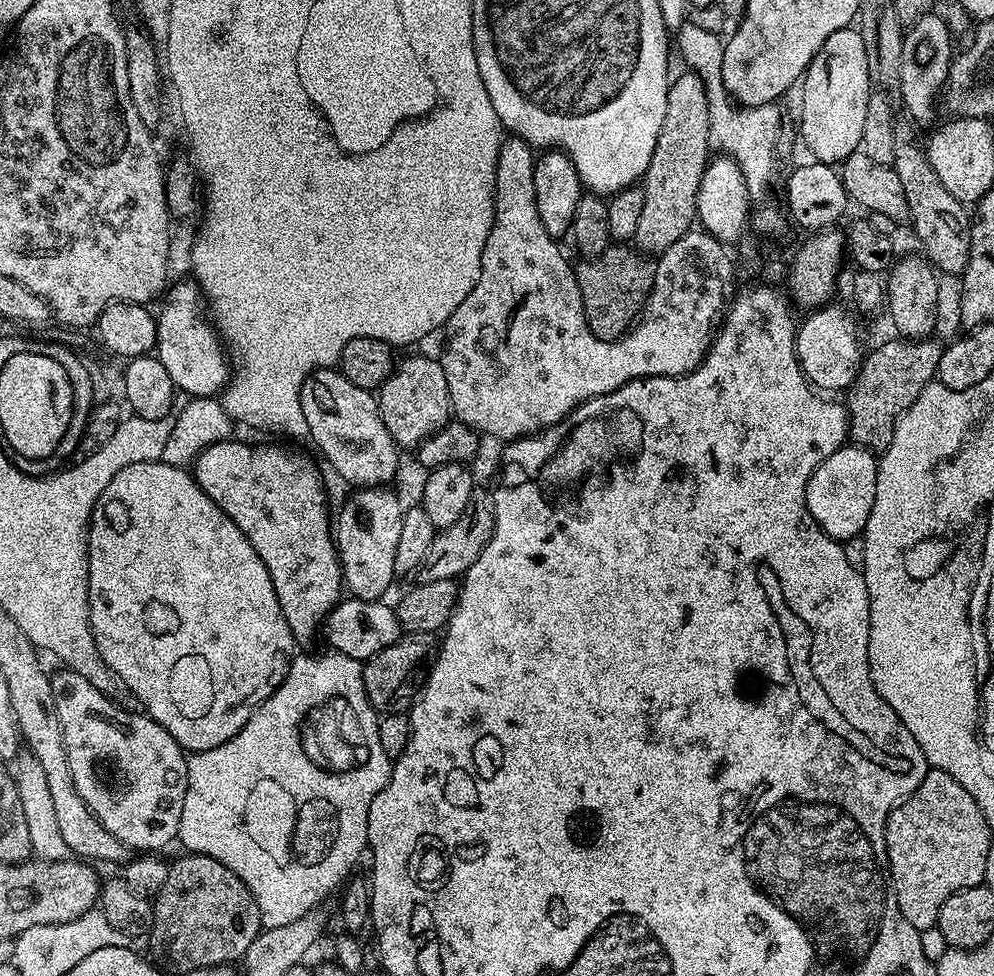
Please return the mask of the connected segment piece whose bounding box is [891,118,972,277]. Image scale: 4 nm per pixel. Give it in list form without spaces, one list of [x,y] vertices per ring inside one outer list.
[[[896,118],[893,122],[894,154],[891,165],[902,182],[902,191],[906,193],[908,220],[917,238],[924,243],[923,255],[941,273],[949,272],[959,277],[968,265],[968,255],[972,249],[970,216],[964,213],[967,212],[965,205],[960,204],[958,198],[942,186],[942,182],[938,182],[938,174],[934,174],[934,166],[930,166],[923,147],[919,143],[916,145],[917,129],[907,119],[904,120]]]

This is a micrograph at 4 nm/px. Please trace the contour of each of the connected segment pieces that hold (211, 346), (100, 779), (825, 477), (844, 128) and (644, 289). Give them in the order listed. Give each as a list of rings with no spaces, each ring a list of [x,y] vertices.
[[[173,283],[159,301],[160,312],[158,308],[158,315],[155,317],[154,352],[160,357],[162,366],[166,366],[166,374],[170,374],[170,378],[181,393],[189,392],[187,395],[192,398],[215,397],[230,379],[230,368],[226,363],[226,348],[215,327],[206,319],[206,304],[200,289],[195,283],[187,283],[176,285]]]
[[[67,670],[59,671],[56,673],[53,671],[50,676],[54,690],[54,706],[58,710],[58,722],[62,722],[62,738],[66,742],[66,758],[70,762],[70,774],[74,774],[74,786],[82,798],[82,802],[86,802],[86,806],[96,815],[98,822],[102,822],[102,826],[106,826],[106,830],[110,834],[114,834],[114,838],[118,838],[123,844],[128,845],[129,849],[166,847],[180,834],[182,802],[186,798],[188,789],[188,762],[184,749],[178,746],[178,742],[174,742],[174,738],[170,738],[168,731],[158,722],[154,722],[146,714],[128,712],[119,704],[107,700],[101,692],[94,690],[94,686],[90,686],[90,682],[86,682],[86,678],[82,678],[82,674],[74,674]]]
[[[845,446],[830,454],[810,474],[810,482],[806,482],[806,506],[814,522],[830,538],[843,542],[855,540],[863,533],[870,510],[874,510],[877,463],[877,457],[869,449]]]
[[[855,27],[842,28],[826,38],[802,77],[804,97],[800,100],[800,136],[822,164],[839,165],[863,142],[867,100],[874,85],[866,66],[866,42]]]
[[[610,246],[601,256],[584,258],[579,262],[581,264],[577,263],[574,271],[586,322],[600,340],[616,340],[636,323],[648,293],[652,291],[656,265],[632,246]]]

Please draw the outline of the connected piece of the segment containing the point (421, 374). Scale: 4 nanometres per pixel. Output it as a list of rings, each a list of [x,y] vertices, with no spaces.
[[[408,356],[392,369],[392,376],[378,389],[382,422],[401,449],[415,450],[426,438],[444,427],[453,415],[450,386],[446,386],[444,365],[428,356]]]

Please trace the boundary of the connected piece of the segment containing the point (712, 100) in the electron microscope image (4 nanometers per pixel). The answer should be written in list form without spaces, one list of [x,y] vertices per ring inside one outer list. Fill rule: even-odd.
[[[689,18],[682,27],[675,29],[676,48],[687,67],[695,72],[706,86],[710,106],[712,138],[725,153],[736,161],[742,170],[749,197],[760,196],[772,184],[772,171],[776,168],[776,151],[780,148],[780,104],[741,107],[728,95],[723,85],[722,62],[725,41],[717,33],[694,26]],[[721,39],[721,40],[719,40]],[[720,143],[720,144],[719,144]]]

